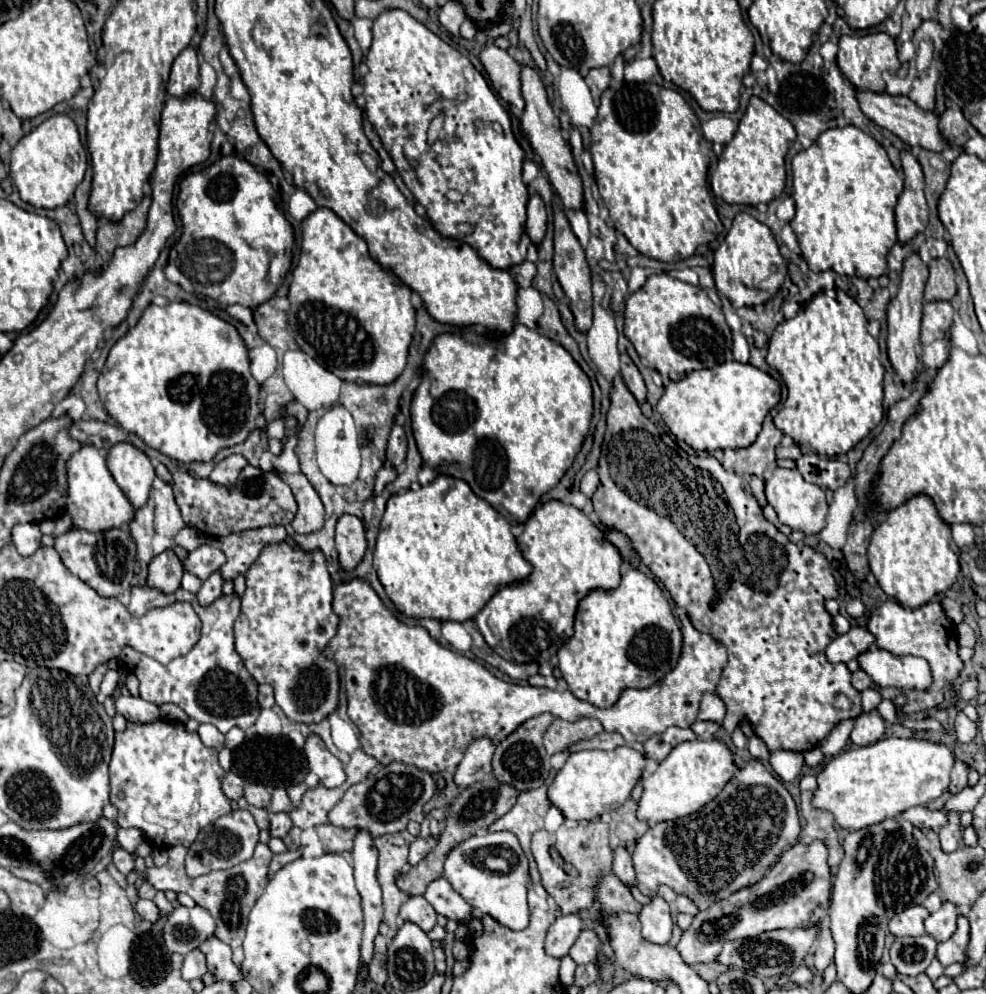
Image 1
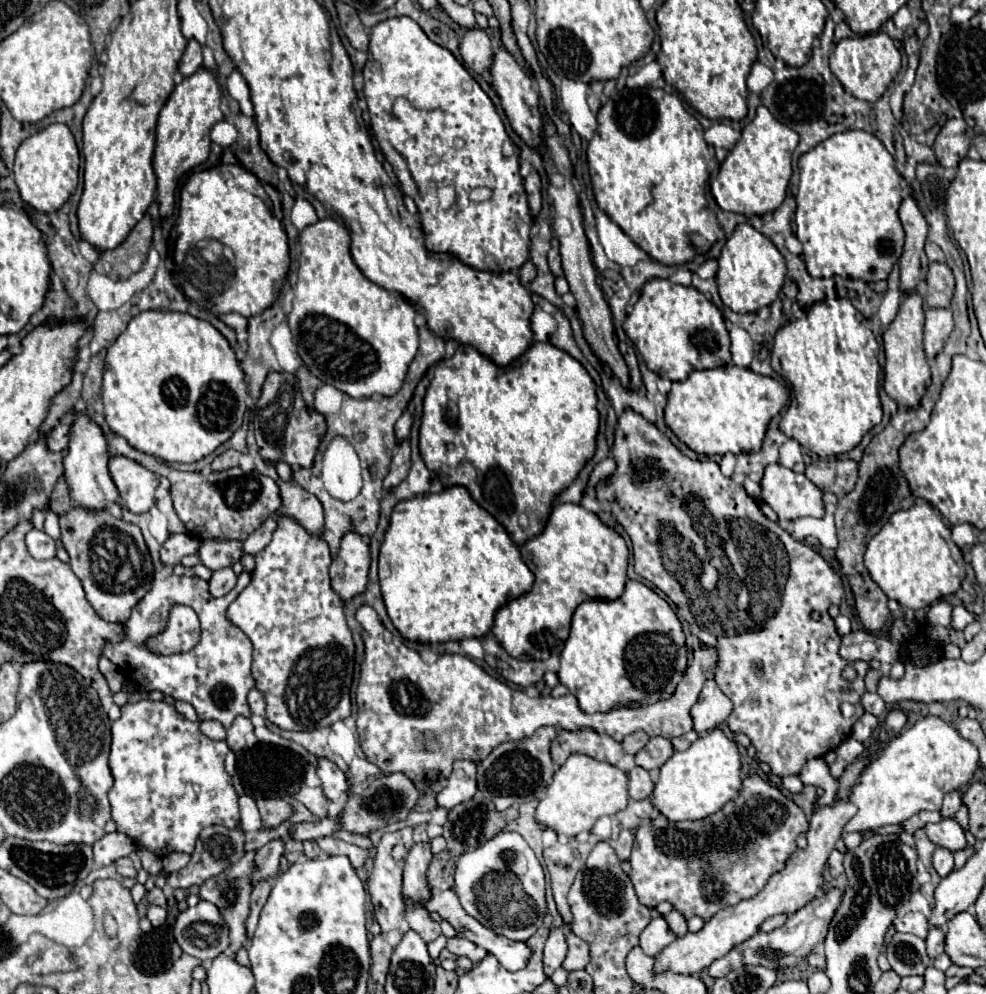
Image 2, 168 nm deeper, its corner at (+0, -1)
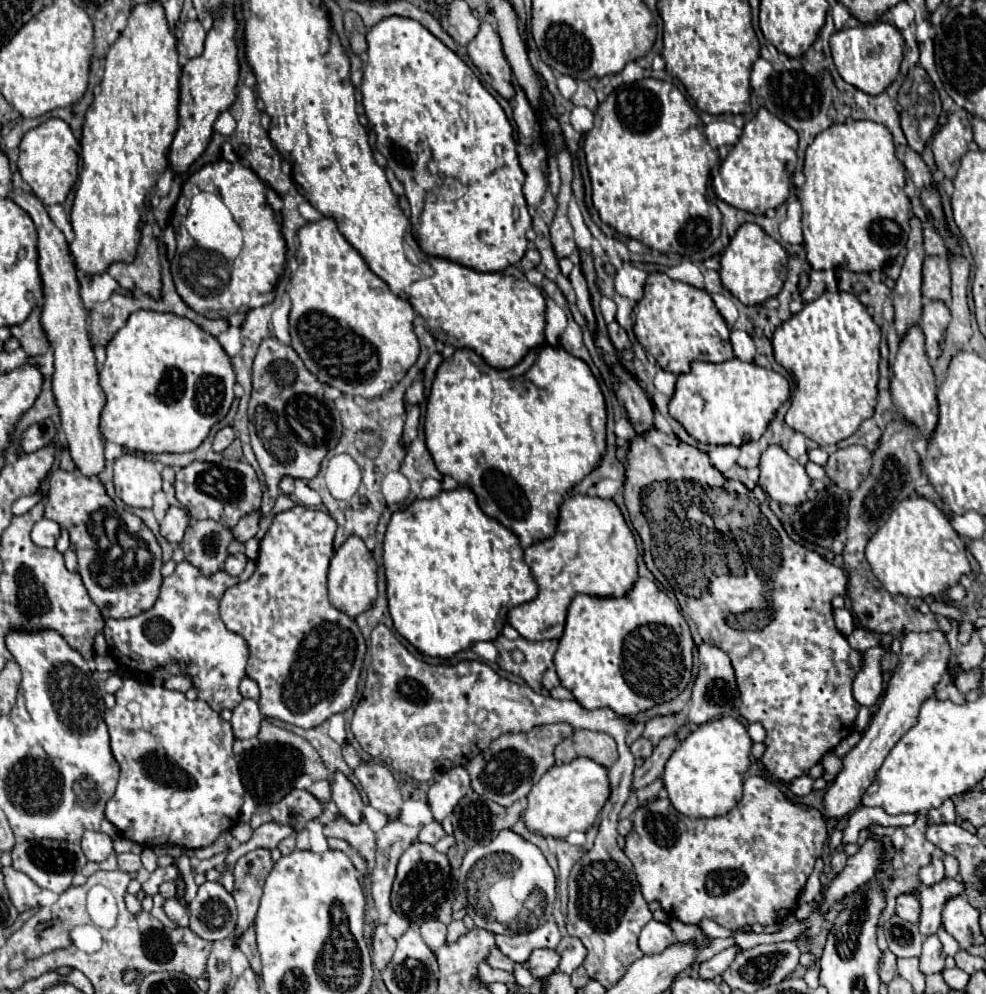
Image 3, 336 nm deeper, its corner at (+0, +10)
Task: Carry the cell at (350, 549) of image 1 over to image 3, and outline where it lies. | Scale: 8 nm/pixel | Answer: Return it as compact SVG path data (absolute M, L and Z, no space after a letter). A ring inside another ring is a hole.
M350 537L340 549L334 551L334 557L330 561L328 569L328 597L330 603L346 613L350 619L356 619L360 613L368 611L378 595L378 569L372 553L366 549L364 541L360 537Z

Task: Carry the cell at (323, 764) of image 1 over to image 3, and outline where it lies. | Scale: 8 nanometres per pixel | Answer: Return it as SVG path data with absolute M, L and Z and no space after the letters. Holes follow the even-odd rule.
M334 773L334 781L330 787L332 787L332 801L336 803L340 815L354 825L360 823L366 805L362 803L358 789L342 773Z

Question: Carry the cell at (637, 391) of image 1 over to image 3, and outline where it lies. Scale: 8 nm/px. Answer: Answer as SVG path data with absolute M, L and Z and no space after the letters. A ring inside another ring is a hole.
M612 321L612 323L608 325L608 335L610 335L610 339L612 339L612 343L614 343L614 347L616 347L618 351L624 351L624 349L630 349L630 347L632 347L626 331L624 331L616 321Z

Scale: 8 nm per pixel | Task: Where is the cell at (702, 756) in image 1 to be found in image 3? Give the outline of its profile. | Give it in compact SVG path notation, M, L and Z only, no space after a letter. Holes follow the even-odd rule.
M720 717L690 733L672 757L662 775L672 805L686 817L722 817L742 797L744 775L750 767L752 739L748 729L734 717Z

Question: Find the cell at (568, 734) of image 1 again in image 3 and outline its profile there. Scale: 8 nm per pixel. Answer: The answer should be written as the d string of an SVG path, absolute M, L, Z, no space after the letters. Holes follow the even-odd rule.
M576 729L572 737L564 739L556 747L556 761L568 763L576 757L588 757L588 759L596 761L598 765L610 769L618 759L616 741L610 735L600 733L600 731Z

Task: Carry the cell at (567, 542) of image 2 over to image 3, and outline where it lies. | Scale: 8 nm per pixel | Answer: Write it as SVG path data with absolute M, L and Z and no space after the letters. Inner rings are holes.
M574 495L562 503L554 537L524 549L524 560L538 583L538 597L508 611L508 623L528 641L560 639L566 609L574 595L622 597L638 579L638 545L612 499Z

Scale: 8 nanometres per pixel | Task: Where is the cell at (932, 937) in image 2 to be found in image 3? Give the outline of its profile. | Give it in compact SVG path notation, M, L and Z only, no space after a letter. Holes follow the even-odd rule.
M936 935L926 937L924 949L922 949L922 955L920 955L920 971L924 975L942 973L944 971L944 959L946 959L946 953L942 951L940 939Z

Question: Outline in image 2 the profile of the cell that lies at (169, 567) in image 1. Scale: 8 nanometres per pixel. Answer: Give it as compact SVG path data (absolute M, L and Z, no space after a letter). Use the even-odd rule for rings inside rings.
M172 534L160 548L160 560L164 566L176 566L186 554L198 552L198 540L190 534Z

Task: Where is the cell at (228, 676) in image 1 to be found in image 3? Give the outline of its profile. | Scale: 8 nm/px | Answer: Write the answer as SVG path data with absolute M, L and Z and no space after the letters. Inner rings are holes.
M182 561L176 565L176 571L164 579L160 597L150 611L130 619L106 621L104 637L110 643L110 655L128 669L152 673L156 677L186 673L194 679L198 697L214 711L234 709L242 701L238 685L246 677L244 669L248 661L248 647L240 635L226 629L220 619L218 605L224 591L250 579L254 569L256 561L248 561L240 577L230 577L224 571L204 577L188 561Z

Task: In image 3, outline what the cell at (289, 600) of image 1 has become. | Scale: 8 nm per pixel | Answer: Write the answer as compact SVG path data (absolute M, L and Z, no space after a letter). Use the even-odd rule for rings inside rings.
M302 505L278 513L260 541L254 575L230 587L220 601L220 615L226 629L240 635L248 645L250 659L246 677L254 679L260 687L260 713L302 729L312 729L332 715L350 709L366 653L366 643L358 625L328 601L326 573L334 553L332 541L336 537L336 527L336 521L328 513Z

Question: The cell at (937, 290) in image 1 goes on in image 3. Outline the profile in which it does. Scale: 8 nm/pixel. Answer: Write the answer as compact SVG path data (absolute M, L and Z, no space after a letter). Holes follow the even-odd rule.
M926 257L922 269L922 295L948 303L950 297L950 265L946 257Z

